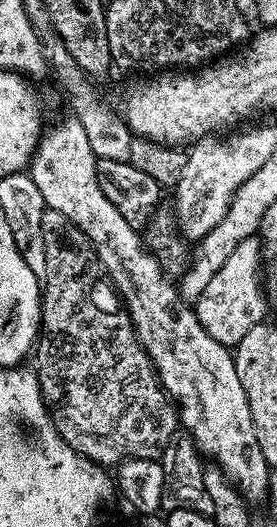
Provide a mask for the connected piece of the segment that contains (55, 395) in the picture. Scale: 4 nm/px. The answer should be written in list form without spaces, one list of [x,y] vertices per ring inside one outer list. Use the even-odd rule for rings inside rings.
[[[46,209],[43,215],[43,251],[47,271],[41,290],[41,338],[35,345],[35,372],[49,409],[49,420],[72,449],[99,466],[116,467],[128,457],[148,461],[160,458],[179,429],[177,406],[161,386],[153,360],[139,343],[129,311],[101,268],[92,243],[79,227],[75,227],[75,223],[71,223],[71,219],[67,219],[67,215]]]

